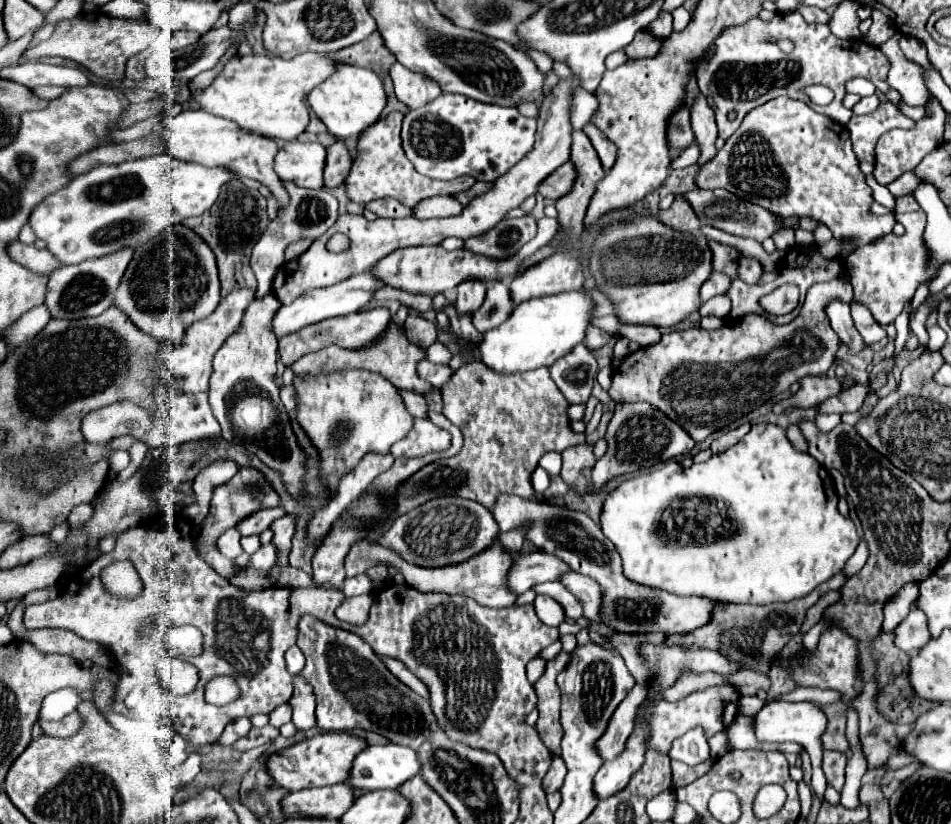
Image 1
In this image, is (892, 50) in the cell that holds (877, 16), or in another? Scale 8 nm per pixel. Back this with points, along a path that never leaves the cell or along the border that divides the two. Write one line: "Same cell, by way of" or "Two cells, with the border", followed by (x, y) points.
Two cells, with the border (879, 46), (883, 42), (888, 41), (888, 39), (891, 39), (895, 35), (895, 32), (897, 30)

